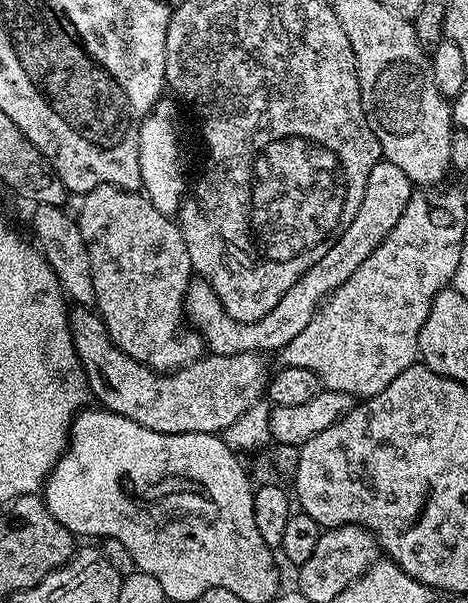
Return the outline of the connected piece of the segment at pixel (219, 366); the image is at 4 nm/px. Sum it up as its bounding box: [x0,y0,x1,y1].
[69,306,269,435]

